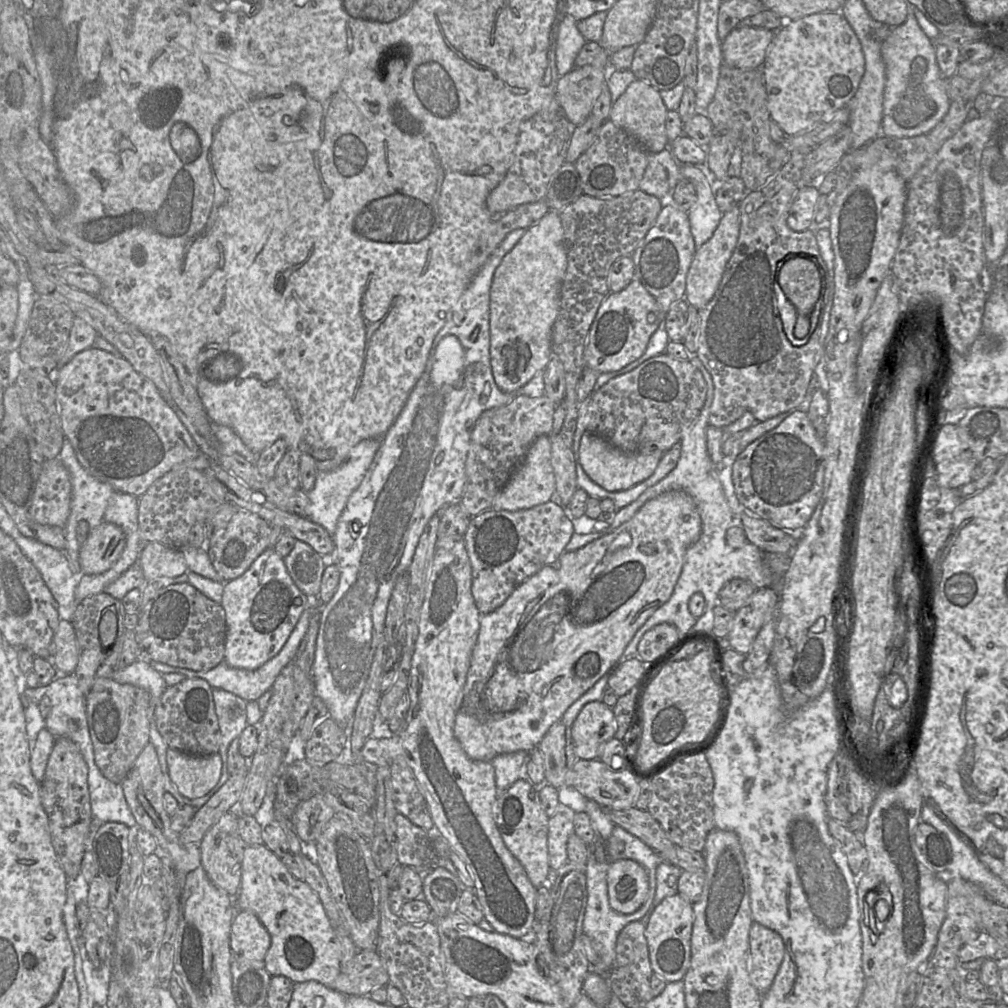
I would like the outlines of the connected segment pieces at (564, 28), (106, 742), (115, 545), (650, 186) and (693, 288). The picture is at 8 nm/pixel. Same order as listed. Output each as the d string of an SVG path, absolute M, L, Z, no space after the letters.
M567 14L559 21L556 41L556 68L560 76L571 71L580 49L587 43L577 28L577 21Z
M97 678L85 695L85 707L95 763L107 779L121 785L137 757L150 743L150 694L135 685Z
M103 521L91 531L80 552L85 575L101 574L119 559L126 544L124 532L117 525Z
M669 148L650 154L639 190L656 196L662 206L667 204L676 206L672 195L675 186L684 178L681 165Z
M738 207L723 213L722 218L712 237L699 247L694 255L686 277L685 297L690 305L696 309L702 309L714 296L726 265L736 247L740 234L740 212Z

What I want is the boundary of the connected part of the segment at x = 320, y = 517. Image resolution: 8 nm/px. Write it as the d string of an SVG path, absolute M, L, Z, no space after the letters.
M378 438L364 439L350 450L347 459L338 468L328 472L318 472L314 487L308 491L310 504L308 515L305 516L325 528L331 536L336 531L338 520L349 497L362 482L380 444L381 440Z

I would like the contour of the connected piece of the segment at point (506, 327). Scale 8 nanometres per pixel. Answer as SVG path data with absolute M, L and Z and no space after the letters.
M548 211L504 256L495 270L489 295L490 363L493 378L504 392L523 387L540 370L544 370L552 355L551 336L560 308L560 288L567 270L563 227L557 211Z

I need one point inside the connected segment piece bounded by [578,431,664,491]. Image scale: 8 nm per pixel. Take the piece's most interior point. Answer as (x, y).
(611, 468)

